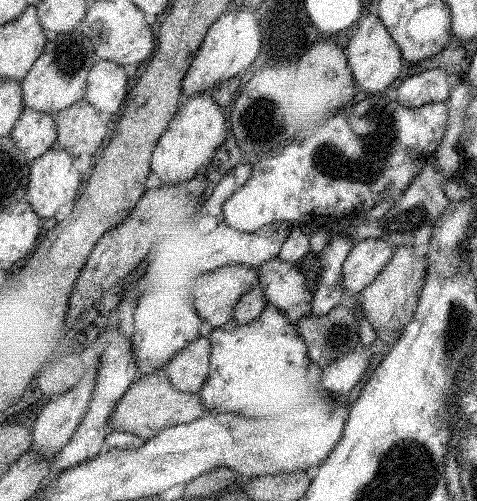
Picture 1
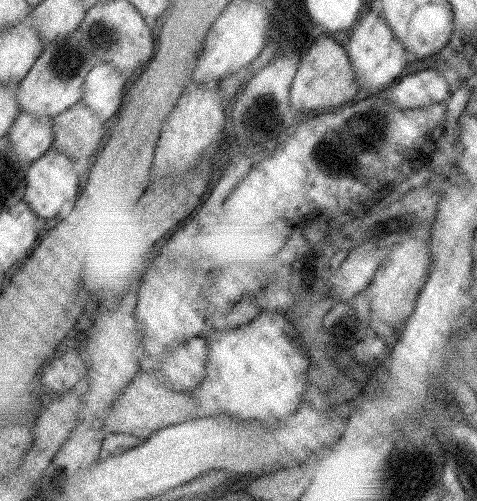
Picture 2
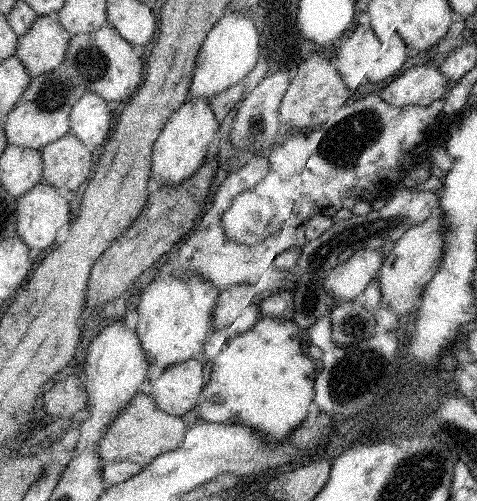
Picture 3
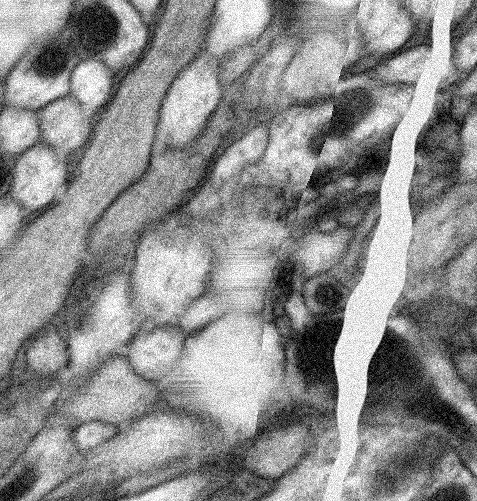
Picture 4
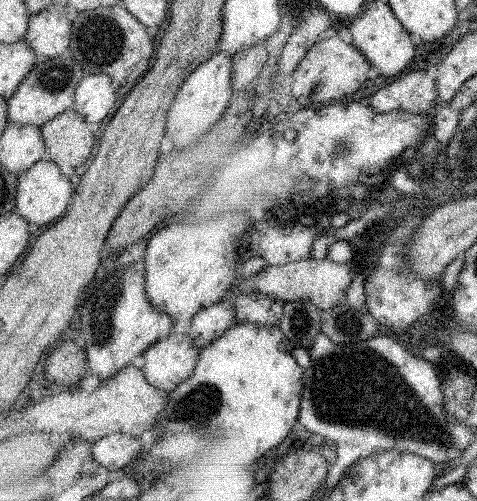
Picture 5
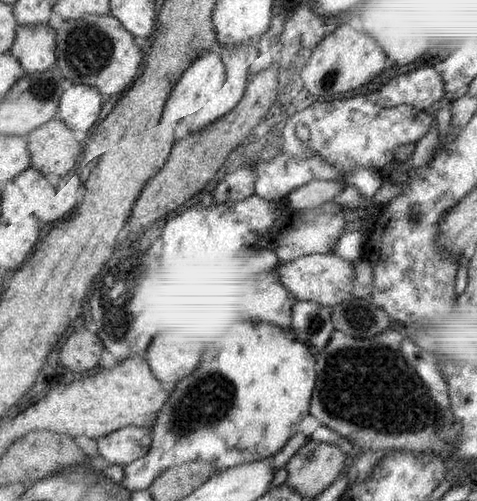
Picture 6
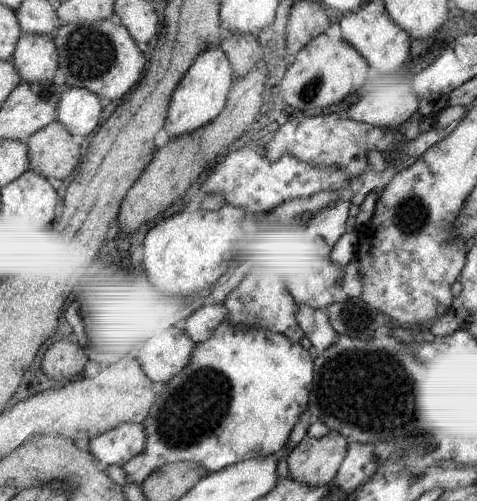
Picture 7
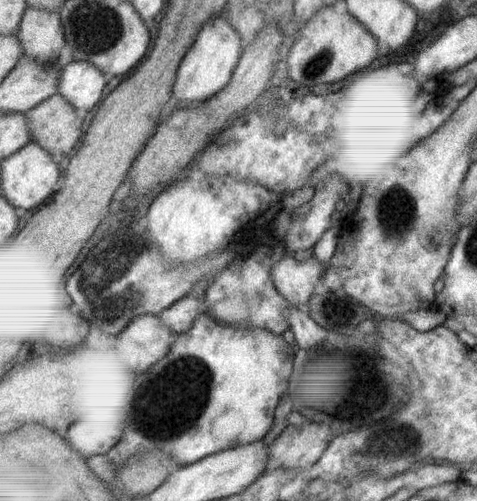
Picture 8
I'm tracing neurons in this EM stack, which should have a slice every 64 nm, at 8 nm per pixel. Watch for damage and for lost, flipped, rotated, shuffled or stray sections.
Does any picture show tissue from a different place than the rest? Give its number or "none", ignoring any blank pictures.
none

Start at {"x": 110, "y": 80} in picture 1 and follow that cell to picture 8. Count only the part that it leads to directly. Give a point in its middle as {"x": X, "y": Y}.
{"x": 81, "y": 85}

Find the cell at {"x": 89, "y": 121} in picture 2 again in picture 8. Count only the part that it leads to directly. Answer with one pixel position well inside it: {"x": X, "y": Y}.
{"x": 53, "y": 125}

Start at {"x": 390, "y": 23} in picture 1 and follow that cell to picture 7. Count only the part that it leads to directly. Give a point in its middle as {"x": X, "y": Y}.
{"x": 417, "y": 2}

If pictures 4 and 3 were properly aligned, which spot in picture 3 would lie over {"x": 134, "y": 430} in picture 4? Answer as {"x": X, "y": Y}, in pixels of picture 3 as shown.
{"x": 160, "y": 467}

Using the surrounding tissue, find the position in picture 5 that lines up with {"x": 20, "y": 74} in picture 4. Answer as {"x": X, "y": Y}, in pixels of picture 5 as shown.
{"x": 27, "y": 88}

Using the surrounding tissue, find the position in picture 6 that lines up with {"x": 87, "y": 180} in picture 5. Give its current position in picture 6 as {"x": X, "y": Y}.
{"x": 99, "y": 173}

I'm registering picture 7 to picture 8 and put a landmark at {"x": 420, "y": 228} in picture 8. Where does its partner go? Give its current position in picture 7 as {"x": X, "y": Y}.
{"x": 436, "y": 233}

